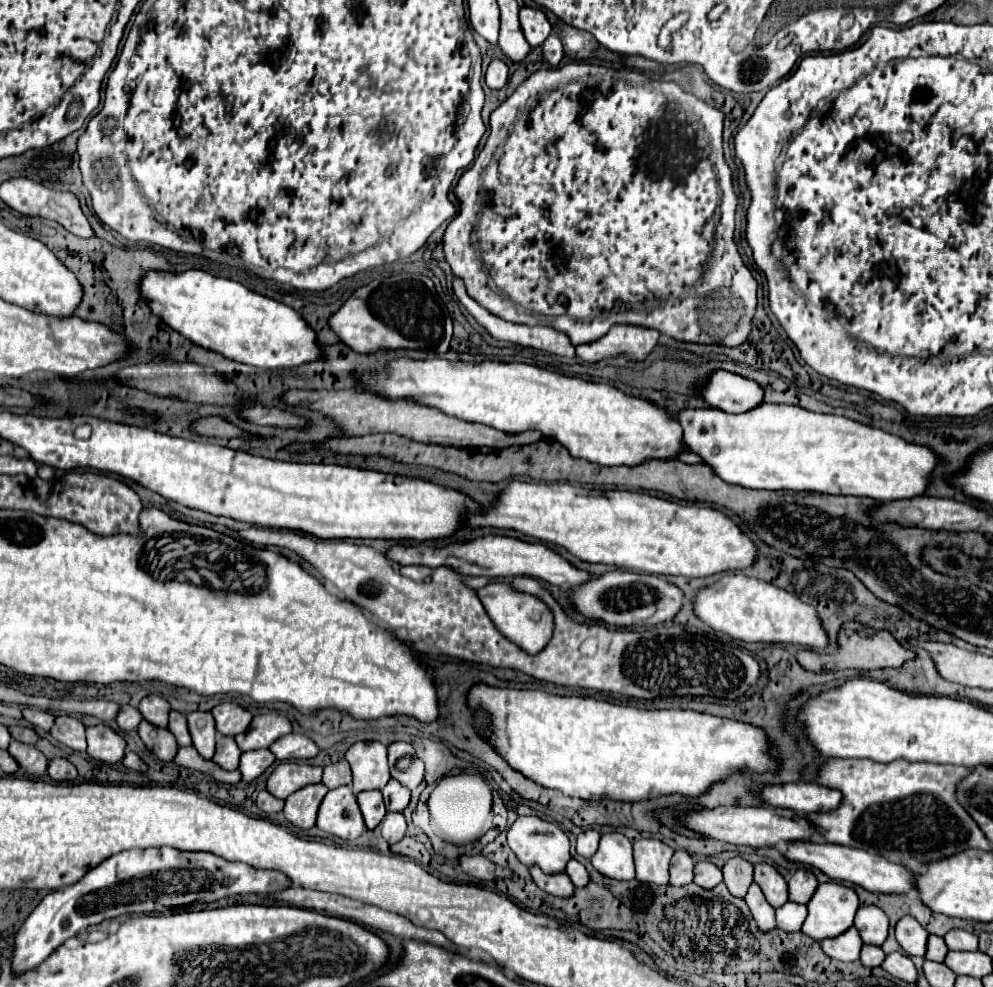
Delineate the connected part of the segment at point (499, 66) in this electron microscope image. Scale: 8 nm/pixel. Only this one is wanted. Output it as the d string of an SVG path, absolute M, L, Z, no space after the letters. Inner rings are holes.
M495 59L491 61L489 69L487 69L487 75L485 75L485 81L487 81L487 87L489 89L503 89L505 83L507 83L507 77L509 77L509 69L503 61Z

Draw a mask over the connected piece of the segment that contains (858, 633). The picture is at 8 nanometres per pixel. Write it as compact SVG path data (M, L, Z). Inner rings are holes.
M845 623L839 631L839 653L837 655L825 655L819 657L819 653L813 651L799 651L797 661L807 669L821 673L823 669L837 671L837 669L859 669L859 671L871 671L871 669L887 669L887 667L901 667L905 661L915 659L915 653L901 647L901 643L889 633L889 631L877 631L861 623Z

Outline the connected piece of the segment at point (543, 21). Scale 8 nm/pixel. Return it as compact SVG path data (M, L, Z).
M523 7L519 13L519 21L521 21L521 29L525 33L525 39L533 49L541 47L543 41L553 31L545 13L541 9L535 9L535 7Z

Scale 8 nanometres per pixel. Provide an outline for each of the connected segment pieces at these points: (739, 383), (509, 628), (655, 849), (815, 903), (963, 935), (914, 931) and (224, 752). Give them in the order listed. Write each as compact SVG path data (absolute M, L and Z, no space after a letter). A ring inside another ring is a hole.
M723 369L709 373L699 391L707 405L727 413L743 413L763 401L763 389L755 381Z
M491 583L483 589L479 589L477 595L479 595L485 611L489 613L491 621L495 623L495 627L507 639L511 639L515 645L519 645L523 651L539 653L549 643L549 639L553 637L553 627L555 627L553 613L539 597L517 591L509 583Z
M639 839L633 843L637 879L643 883L667 885L669 883L669 861L673 849L657 839Z
M821 883L807 903L809 915L803 923L803 933L811 939L835 937L853 925L859 899L855 891L841 883Z
M951 929L947 931L943 939L951 951L975 951L977 949L977 935L963 931L963 929Z
M909 915L899 919L899 923L895 925L895 937L907 955L925 955L929 933L921 927L917 919L911 919Z
M217 735L217 747L215 747L215 755L213 755L213 763L217 763L219 767L227 769L227 771L233 771L239 767L239 747L235 743L233 737L223 737L223 735Z

